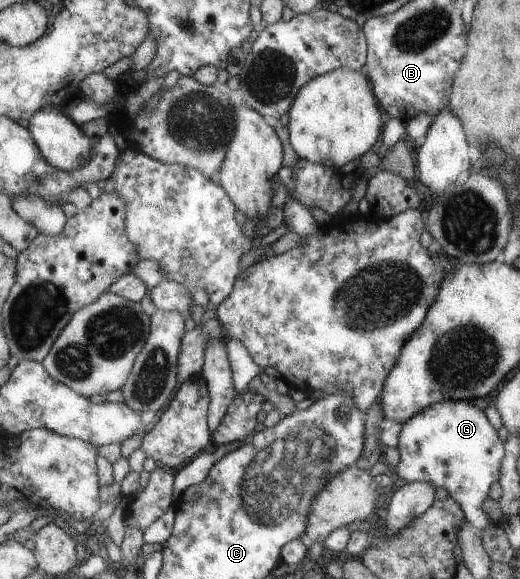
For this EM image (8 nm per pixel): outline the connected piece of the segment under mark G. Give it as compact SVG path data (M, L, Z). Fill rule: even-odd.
M442 400L416 412L398 432L399 462L392 469L403 482L423 481L444 488L463 511L464 518L477 532L491 524L482 504L489 487L501 476L504 442L483 414L470 401Z

